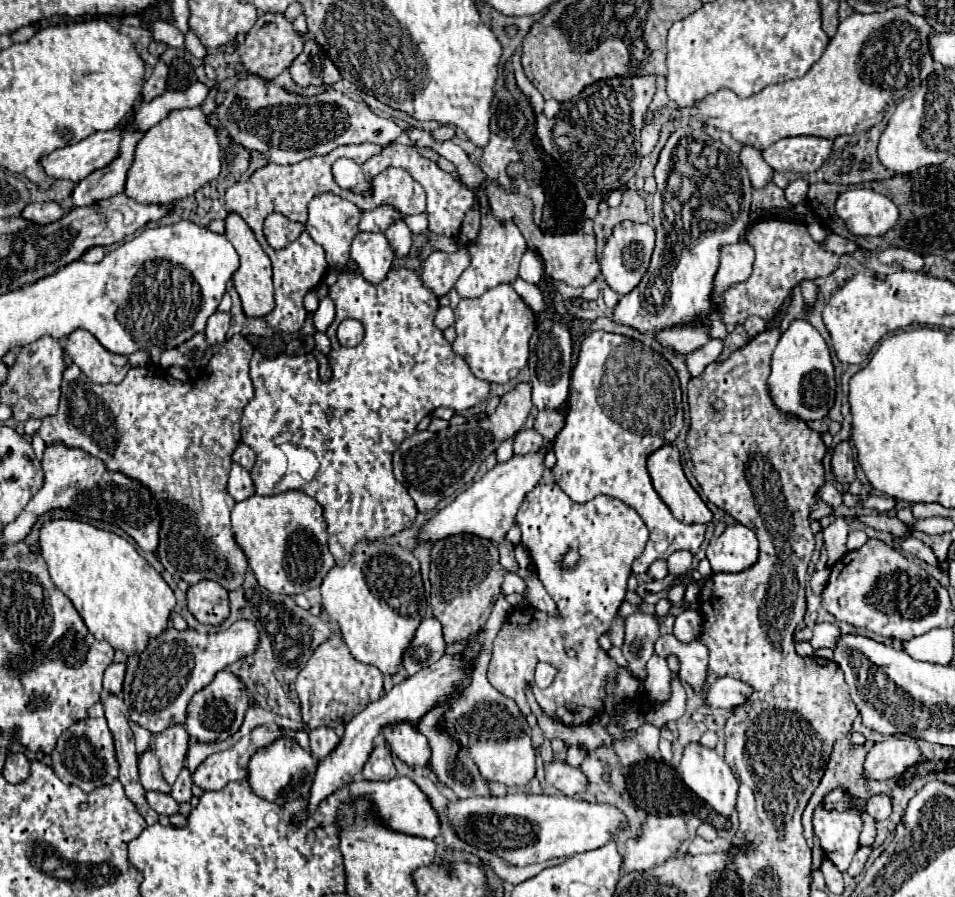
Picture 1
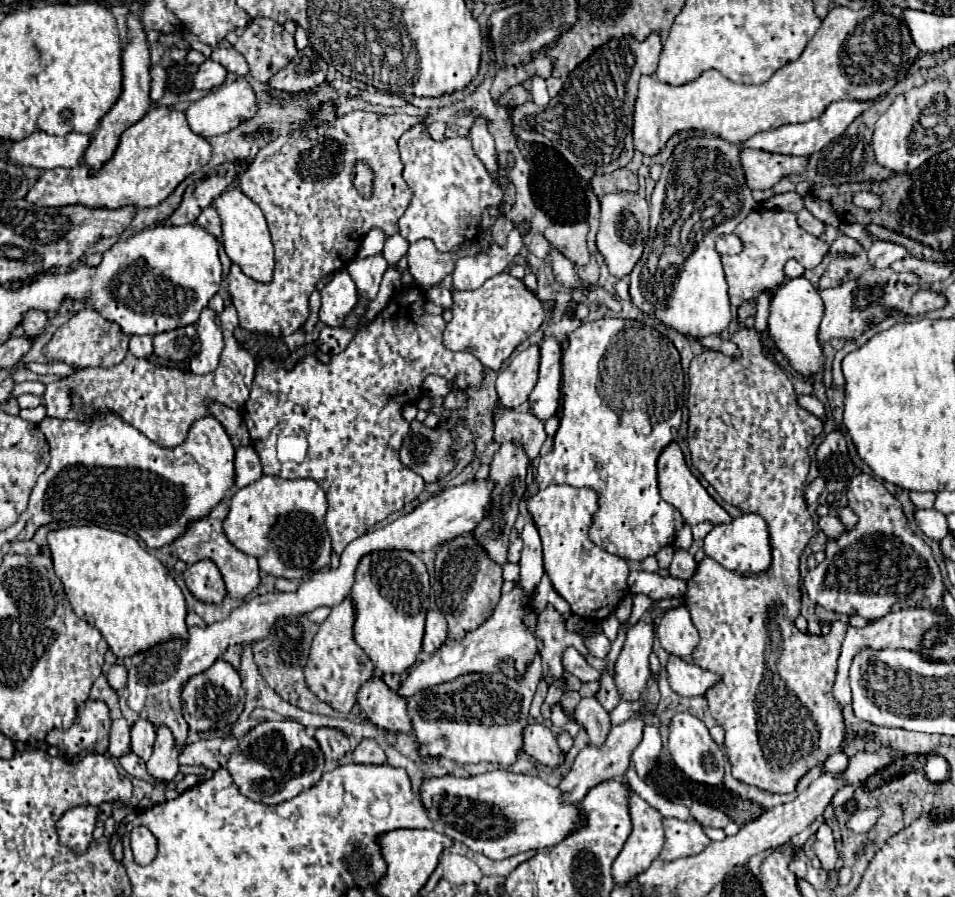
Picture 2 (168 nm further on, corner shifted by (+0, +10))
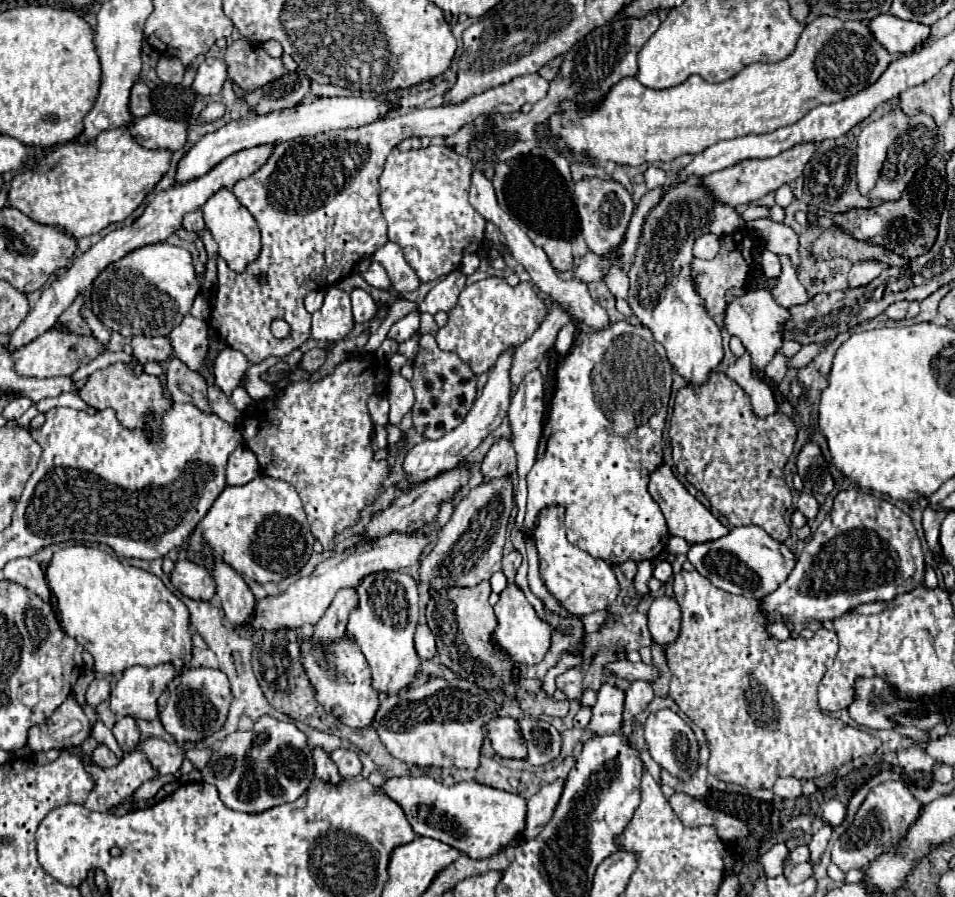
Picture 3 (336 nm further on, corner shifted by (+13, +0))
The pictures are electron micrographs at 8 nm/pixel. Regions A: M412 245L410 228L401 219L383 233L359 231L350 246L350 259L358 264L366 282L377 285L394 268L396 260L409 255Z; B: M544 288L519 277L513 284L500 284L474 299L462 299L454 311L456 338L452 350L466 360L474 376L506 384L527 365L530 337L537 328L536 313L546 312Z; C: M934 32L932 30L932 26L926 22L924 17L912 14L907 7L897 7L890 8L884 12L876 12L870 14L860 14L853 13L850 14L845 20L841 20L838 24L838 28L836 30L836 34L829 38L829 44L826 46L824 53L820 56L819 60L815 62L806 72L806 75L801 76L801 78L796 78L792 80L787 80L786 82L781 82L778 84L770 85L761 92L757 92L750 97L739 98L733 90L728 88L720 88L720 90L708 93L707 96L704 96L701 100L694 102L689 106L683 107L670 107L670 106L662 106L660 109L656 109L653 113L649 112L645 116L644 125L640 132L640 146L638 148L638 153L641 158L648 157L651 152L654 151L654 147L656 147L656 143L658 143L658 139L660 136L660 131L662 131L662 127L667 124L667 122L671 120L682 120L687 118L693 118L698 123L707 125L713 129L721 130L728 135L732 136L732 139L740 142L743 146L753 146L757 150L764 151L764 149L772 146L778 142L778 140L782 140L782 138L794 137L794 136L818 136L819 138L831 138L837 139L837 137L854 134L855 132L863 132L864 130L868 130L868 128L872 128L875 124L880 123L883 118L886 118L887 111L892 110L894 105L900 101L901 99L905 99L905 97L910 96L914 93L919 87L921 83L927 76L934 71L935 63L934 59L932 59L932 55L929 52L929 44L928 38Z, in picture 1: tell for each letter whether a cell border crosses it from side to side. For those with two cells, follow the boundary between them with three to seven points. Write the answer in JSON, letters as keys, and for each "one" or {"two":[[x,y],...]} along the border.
{"A":{"two":[[383,233],[391,248],[392,255],[396,259]]},"B":{"two":[[512,284],[513,289],[535,313]]},"C":"one"}

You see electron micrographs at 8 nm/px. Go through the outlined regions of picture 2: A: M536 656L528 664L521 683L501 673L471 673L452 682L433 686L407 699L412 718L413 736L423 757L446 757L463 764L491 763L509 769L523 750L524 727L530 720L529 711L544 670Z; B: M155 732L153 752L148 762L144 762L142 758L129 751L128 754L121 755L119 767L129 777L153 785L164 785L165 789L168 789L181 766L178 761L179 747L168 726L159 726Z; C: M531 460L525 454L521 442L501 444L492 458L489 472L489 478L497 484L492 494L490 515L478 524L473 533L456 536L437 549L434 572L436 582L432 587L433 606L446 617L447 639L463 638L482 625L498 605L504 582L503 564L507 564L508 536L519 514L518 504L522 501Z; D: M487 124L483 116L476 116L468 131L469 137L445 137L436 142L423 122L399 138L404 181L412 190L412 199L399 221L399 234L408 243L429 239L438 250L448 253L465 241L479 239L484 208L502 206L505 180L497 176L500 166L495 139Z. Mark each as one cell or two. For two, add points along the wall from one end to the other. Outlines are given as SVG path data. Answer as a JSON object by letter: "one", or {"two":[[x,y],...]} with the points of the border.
{"A":"one","B":{"two":[[146,762],[146,769],[153,776],[165,780],[169,784]]},"C":{"two":[[473,532],[476,540],[485,549],[487,554],[494,561],[502,565]]},"D":{"two":[[469,136],[476,156],[483,164],[484,169],[491,179],[501,187]]}}

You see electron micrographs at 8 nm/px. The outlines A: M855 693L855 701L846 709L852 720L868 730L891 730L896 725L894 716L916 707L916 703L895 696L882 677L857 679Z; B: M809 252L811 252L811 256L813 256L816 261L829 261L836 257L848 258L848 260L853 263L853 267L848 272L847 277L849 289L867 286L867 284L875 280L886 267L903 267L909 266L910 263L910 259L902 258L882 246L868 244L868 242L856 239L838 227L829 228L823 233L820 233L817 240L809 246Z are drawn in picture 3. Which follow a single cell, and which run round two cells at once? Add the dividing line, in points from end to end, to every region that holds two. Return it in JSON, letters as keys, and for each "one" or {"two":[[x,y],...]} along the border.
{"A":"one","B":{"two":[[853,264],[874,259],[886,266]]}}

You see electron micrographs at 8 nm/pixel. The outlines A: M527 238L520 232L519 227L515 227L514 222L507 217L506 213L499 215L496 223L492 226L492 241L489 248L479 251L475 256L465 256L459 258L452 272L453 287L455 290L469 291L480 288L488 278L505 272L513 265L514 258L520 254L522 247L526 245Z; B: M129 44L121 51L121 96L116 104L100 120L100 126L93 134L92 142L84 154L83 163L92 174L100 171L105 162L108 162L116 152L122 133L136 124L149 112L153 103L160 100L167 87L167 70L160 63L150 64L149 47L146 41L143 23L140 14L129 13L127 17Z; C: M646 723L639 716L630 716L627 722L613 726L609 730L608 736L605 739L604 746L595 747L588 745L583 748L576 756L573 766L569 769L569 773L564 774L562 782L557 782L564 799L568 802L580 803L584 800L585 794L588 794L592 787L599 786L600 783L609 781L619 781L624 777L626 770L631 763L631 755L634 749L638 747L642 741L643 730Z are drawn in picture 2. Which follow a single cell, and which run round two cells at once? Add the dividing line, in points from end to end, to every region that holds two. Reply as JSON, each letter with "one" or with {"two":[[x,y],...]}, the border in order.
{"A":{"two":[[515,227],[507,234],[503,244],[492,241]]},"B":{"two":[[151,66],[148,71],[150,76],[149,98],[153,102]]},"C":"one"}

